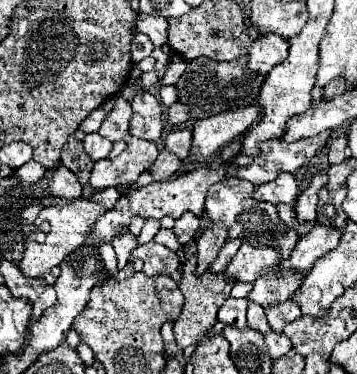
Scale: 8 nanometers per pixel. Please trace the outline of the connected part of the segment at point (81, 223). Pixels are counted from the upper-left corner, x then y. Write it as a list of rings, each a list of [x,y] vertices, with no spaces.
[[[77,199],[77,201],[71,201],[71,203],[63,203],[63,205],[57,205],[57,207],[43,207],[37,215],[37,221],[35,221],[35,227],[39,227],[45,219],[49,219],[51,223],[51,233],[47,233],[47,239],[45,243],[37,245],[35,241],[27,241],[27,249],[25,249],[25,255],[21,259],[21,273],[25,277],[43,277],[45,271],[57,267],[69,253],[73,253],[77,247],[81,247],[81,243],[87,239],[87,231],[89,227],[93,225],[93,221],[103,215],[107,209],[99,203],[93,203],[89,199]]]

